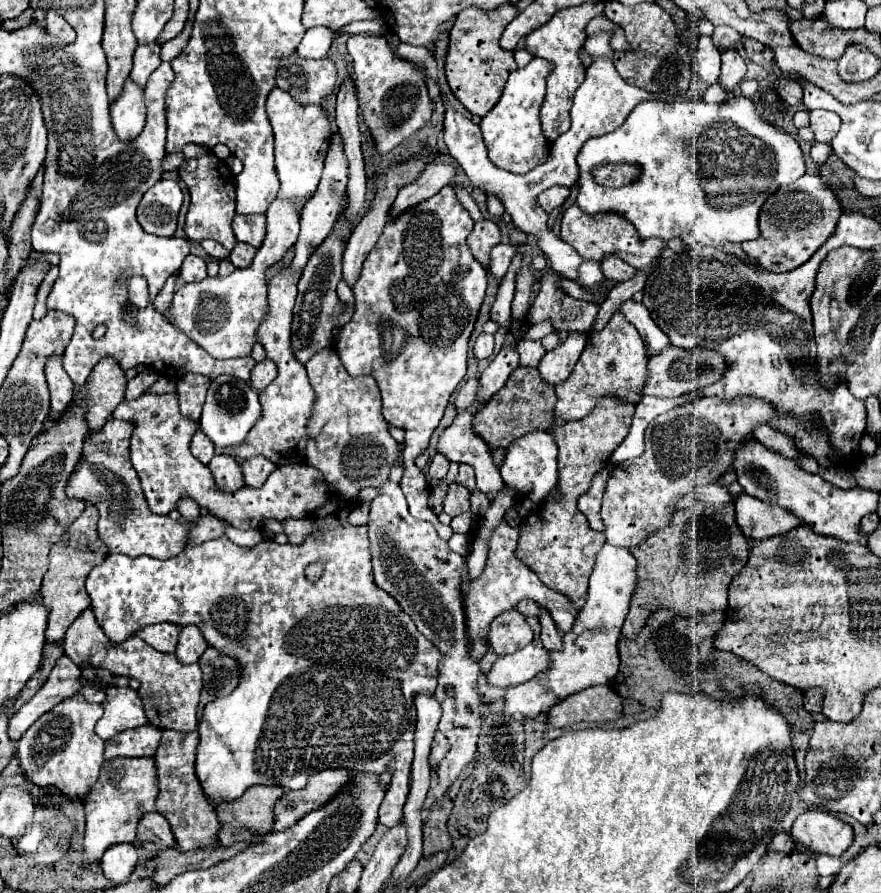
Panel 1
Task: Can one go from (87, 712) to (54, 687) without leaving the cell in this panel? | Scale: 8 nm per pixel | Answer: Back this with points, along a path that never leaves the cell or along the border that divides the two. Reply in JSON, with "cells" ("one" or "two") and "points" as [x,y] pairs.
{"cells":"two","points":[[17,744],[24,736],[24,733],[27,733],[28,729],[46,711],[56,706],[57,702],[71,697],[76,691],[82,690]]}

